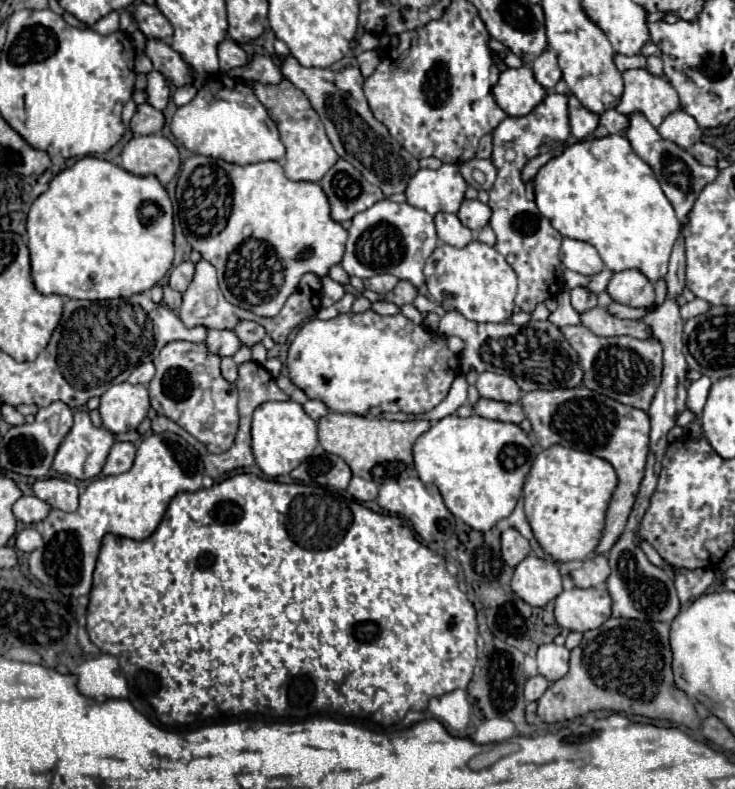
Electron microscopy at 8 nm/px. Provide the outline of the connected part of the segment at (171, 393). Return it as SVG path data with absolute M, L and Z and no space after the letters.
M170 342L154 358L156 374L148 384L152 408L174 420L210 452L226 452L238 432L238 390L220 374L220 356L212 354L206 344Z

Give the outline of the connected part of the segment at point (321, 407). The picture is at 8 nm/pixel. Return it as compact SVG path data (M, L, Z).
M308 400L304 404L304 410L306 410L306 414L312 420L318 420L318 418L322 418L322 416L328 414L328 408L326 408L326 404L322 404L322 400Z

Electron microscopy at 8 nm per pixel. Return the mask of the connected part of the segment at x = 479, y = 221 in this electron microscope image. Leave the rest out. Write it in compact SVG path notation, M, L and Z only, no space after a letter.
M464 200L460 210L458 210L458 218L464 226L468 226L472 232L480 232L488 220L490 220L490 208L488 204L480 202L480 200Z

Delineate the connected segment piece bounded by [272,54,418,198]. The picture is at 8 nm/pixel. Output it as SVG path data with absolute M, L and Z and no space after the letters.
M272 54L272 60L274 64L278 64L282 76L308 96L340 158L348 160L354 168L358 168L370 184L378 186L384 192L386 198L406 190L410 176L414 176L414 172L418 170L418 160L408 154L396 140L392 152L392 136L388 134L388 128L378 122L370 112L370 106L362 92L364 78L358 68L350 66L342 72L332 72L330 68L302 68L302 64L298 64L294 56L280 58L278 54Z

